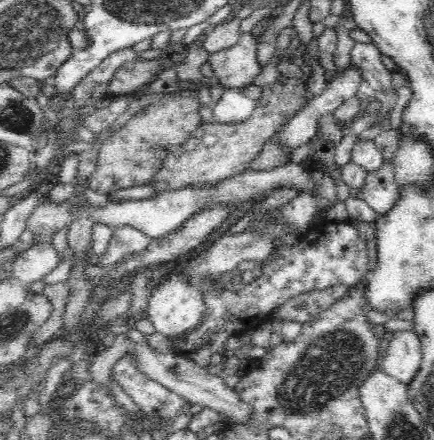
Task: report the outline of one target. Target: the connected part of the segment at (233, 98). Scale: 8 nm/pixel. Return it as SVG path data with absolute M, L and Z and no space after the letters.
M227 88L217 105L211 108L219 123L237 123L250 119L256 106L257 102L242 91Z

